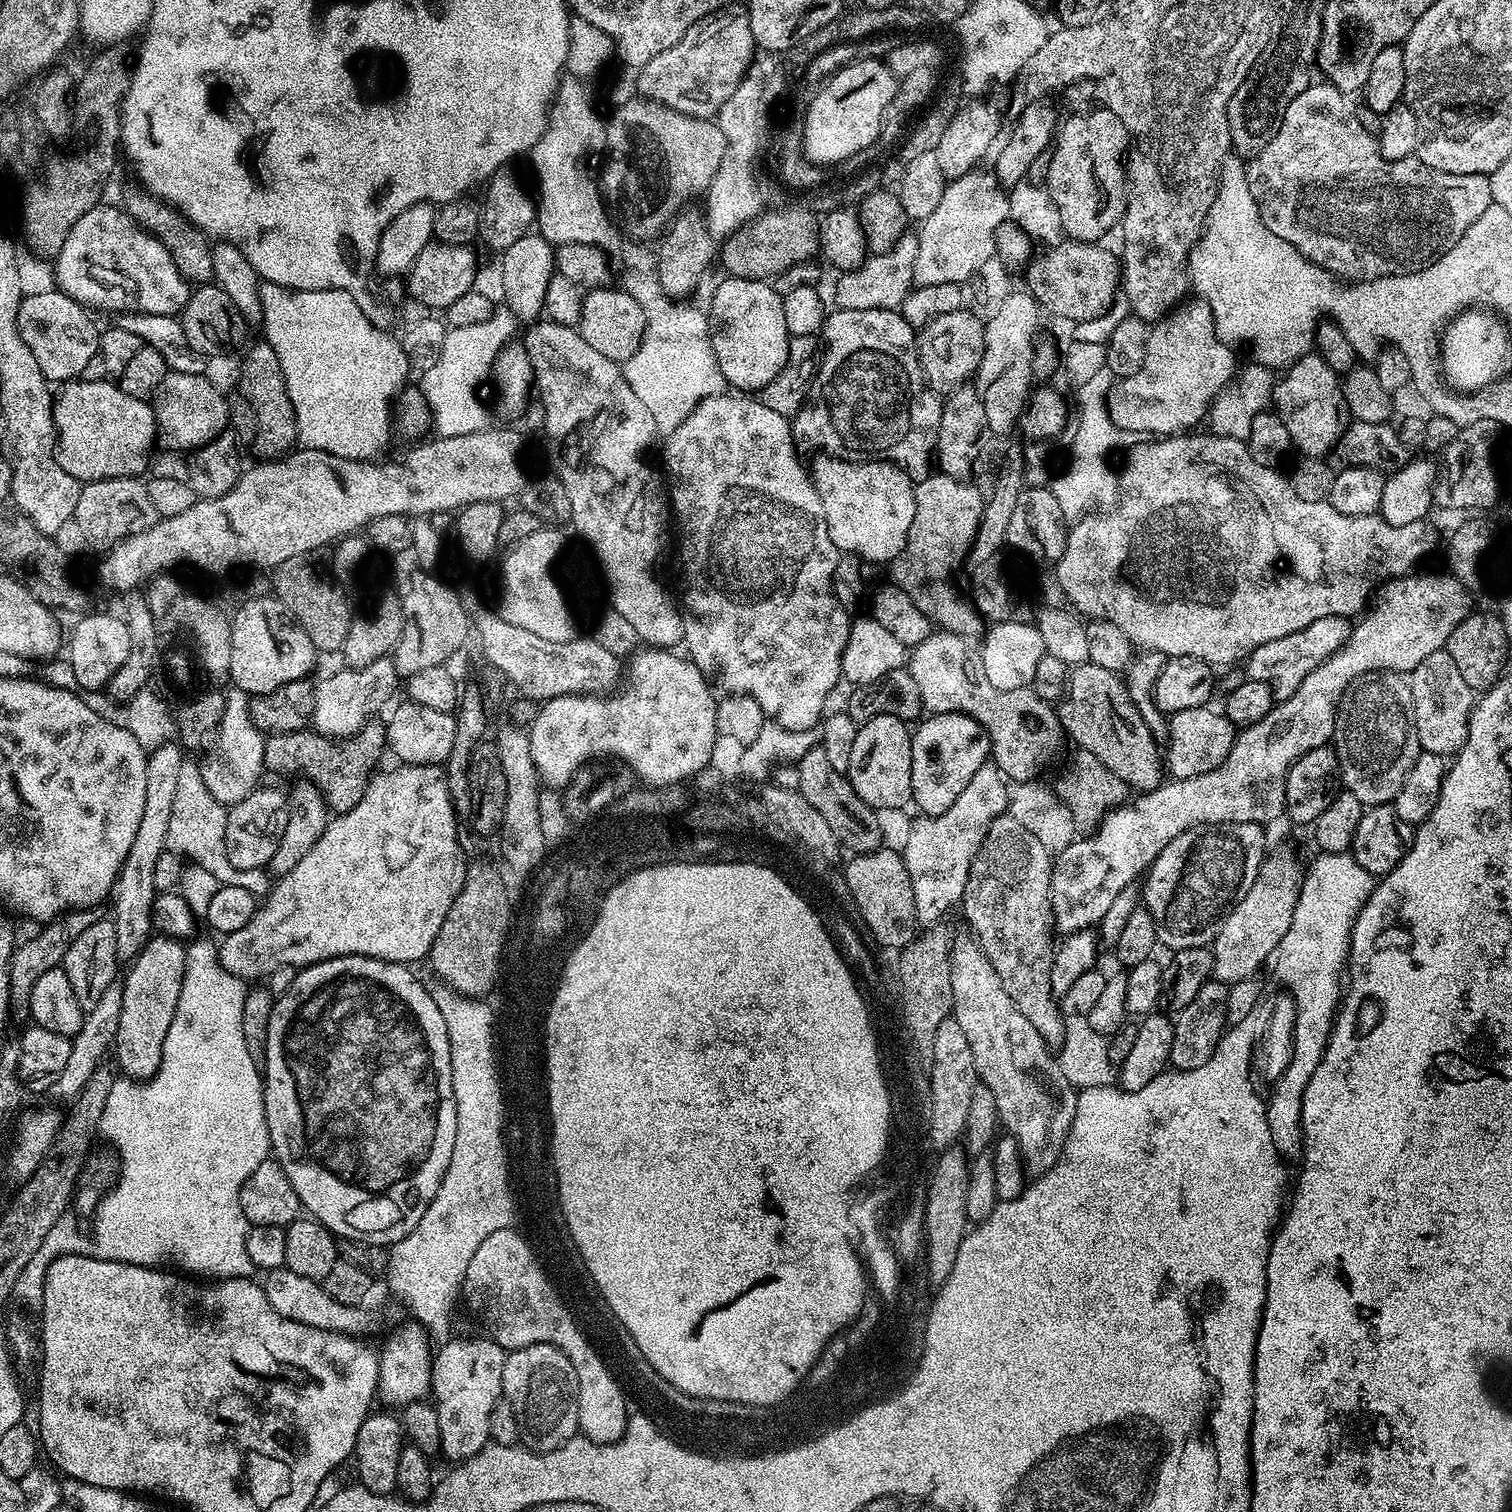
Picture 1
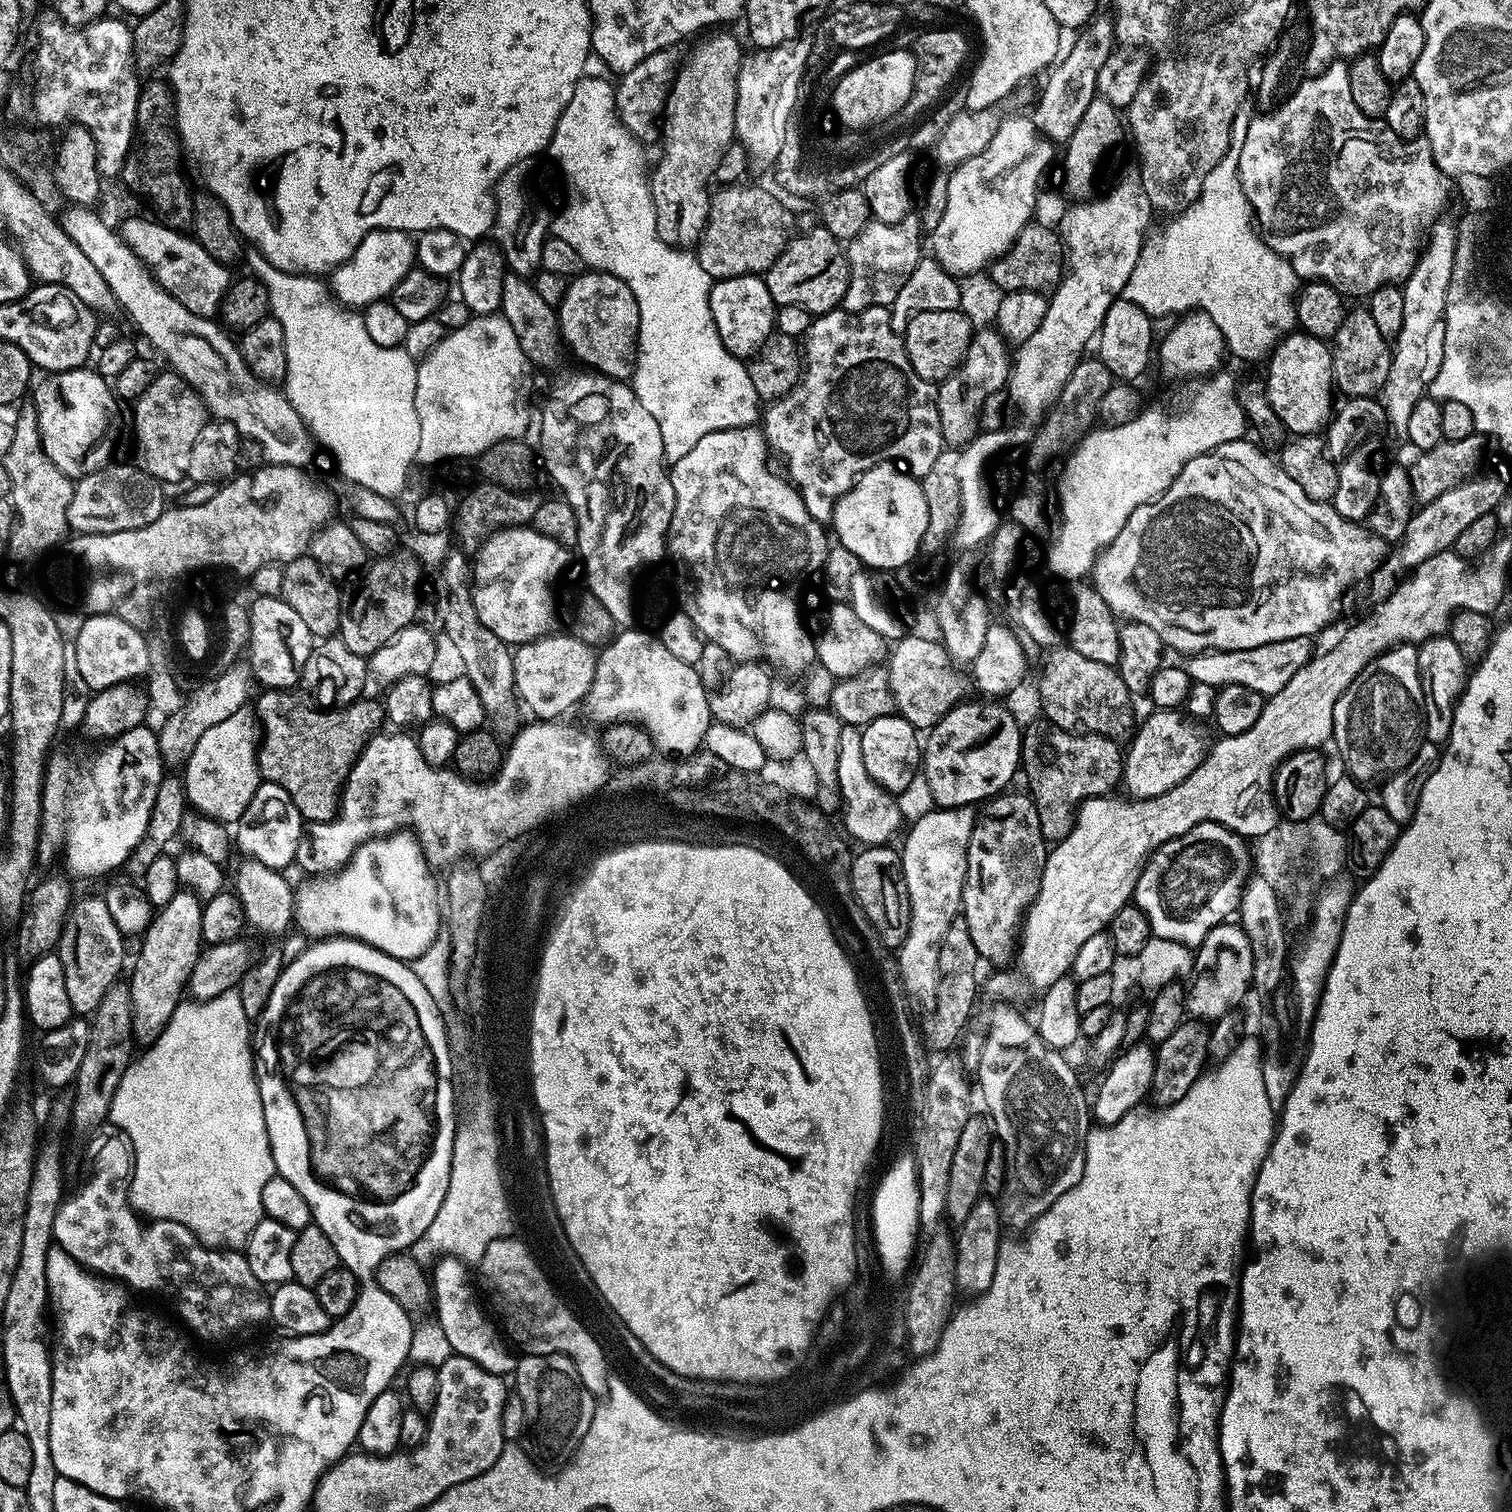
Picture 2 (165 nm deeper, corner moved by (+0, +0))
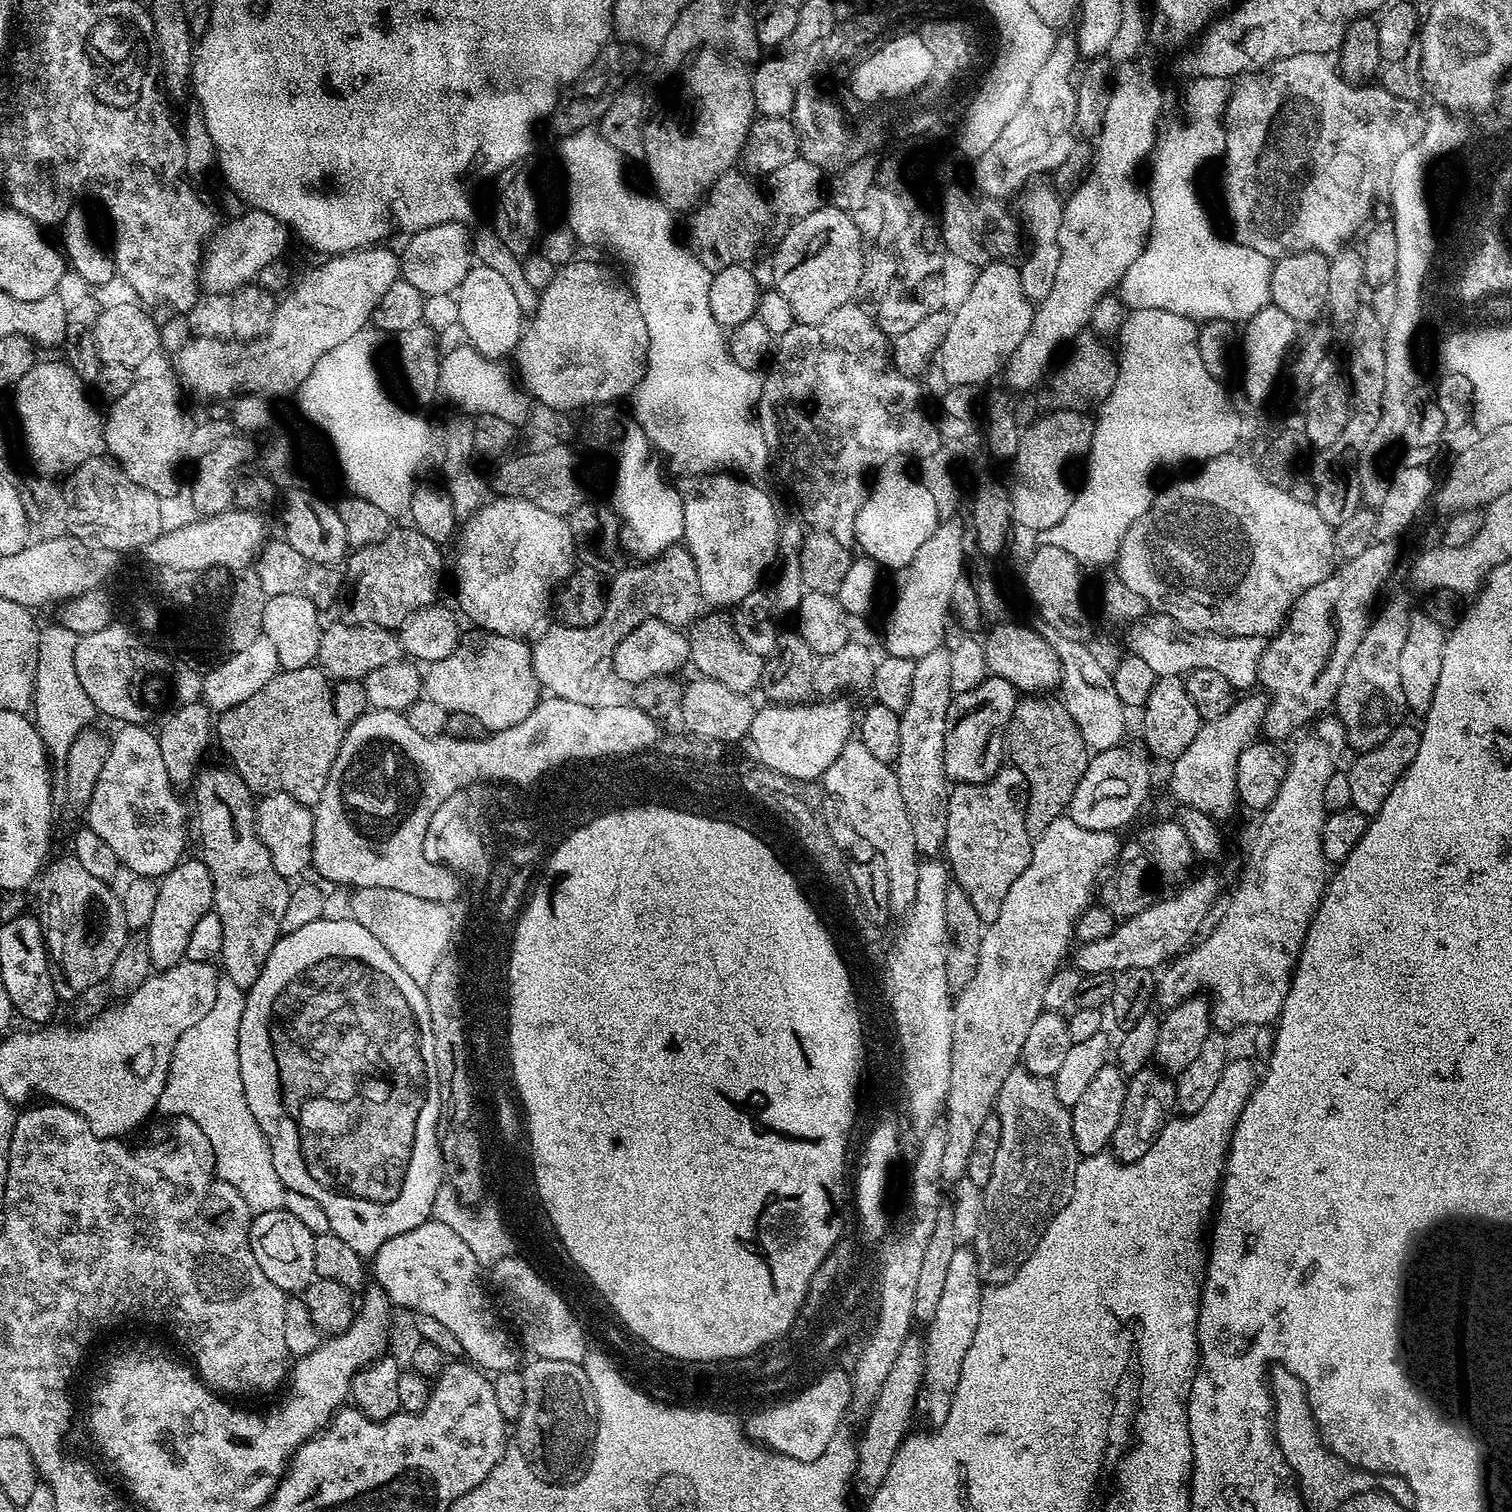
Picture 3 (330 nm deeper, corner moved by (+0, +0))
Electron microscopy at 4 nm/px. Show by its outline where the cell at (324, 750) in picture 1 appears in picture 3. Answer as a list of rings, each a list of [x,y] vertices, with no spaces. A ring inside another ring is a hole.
[[[319,667],[281,670],[258,694],[219,713],[214,724],[215,739],[232,756],[237,774],[257,797],[285,792],[309,806],[322,799],[346,735],[335,713],[333,689],[329,677]]]

